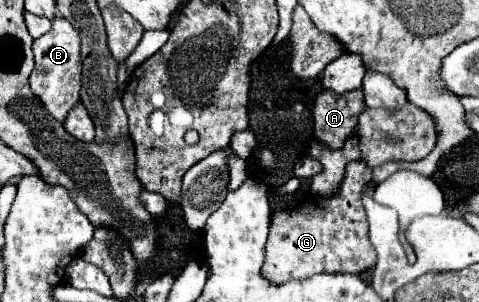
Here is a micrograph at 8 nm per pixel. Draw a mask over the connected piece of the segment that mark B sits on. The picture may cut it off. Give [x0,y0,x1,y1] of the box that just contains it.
[29,17,83,123]

